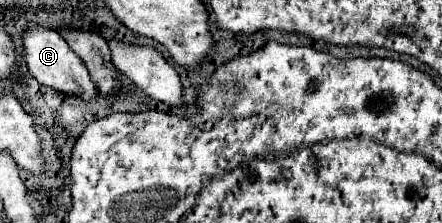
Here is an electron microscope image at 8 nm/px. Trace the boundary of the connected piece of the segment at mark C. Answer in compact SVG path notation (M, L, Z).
M27 23L23 35L21 35L21 41L23 41L23 49L21 49L21 55L23 55L23 61L27 63L27 69L29 73L41 83L41 85L49 85L61 93L73 93L73 95L79 95L85 99L85 101L91 101L95 95L97 95L97 87L95 83L89 79L89 71L87 67L83 65L83 61L71 51L71 47L63 41L63 37L53 31L53 29L47 29L39 23Z

